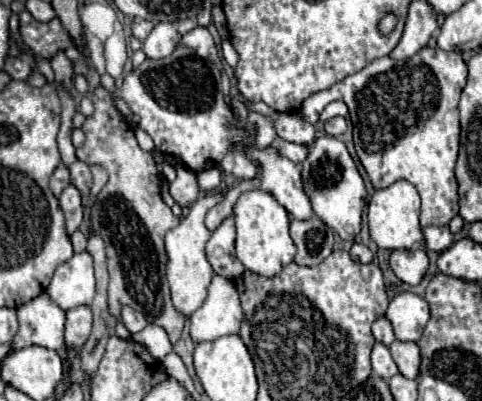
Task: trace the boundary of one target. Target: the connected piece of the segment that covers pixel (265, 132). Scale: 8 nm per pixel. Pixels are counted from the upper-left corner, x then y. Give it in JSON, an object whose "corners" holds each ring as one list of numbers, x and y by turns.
{"corners":[[250,112,248,120,258,126,258,130,256,130,256,146,258,146,258,150,264,150,274,140,274,136,276,136,274,126,270,124,268,118,264,118,264,116,256,114,256,112]]}

